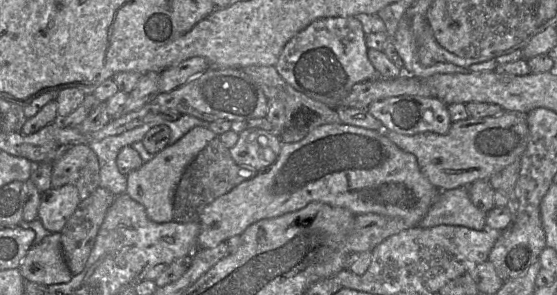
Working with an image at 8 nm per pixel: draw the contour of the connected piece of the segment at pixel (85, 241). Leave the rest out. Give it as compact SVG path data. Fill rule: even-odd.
M98 187L81 201L61 231L65 261L73 275L80 274L93 249L96 236L116 196Z

